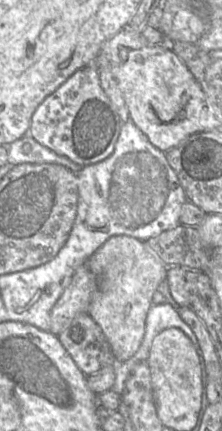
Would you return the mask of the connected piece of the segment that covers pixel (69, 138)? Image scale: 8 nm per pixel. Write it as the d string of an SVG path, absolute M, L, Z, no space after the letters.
M88 65L43 100L32 116L28 134L56 154L87 166L114 152L121 128L119 113L101 86L99 70L95 65Z

